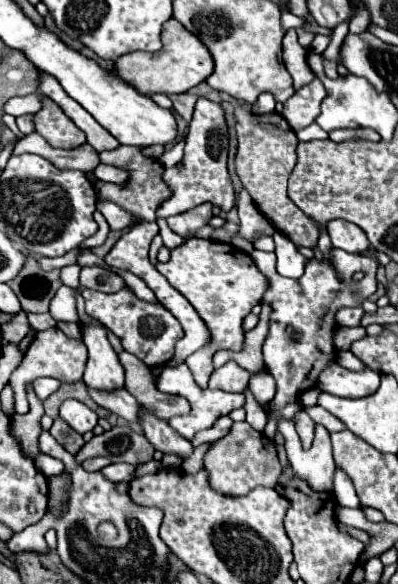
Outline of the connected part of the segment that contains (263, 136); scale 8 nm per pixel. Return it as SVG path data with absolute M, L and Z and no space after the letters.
M236 108L234 116L236 116L236 138L238 138L234 164L236 164L236 174L240 182L250 192L256 208L274 224L278 232L288 236L298 248L314 248L320 236L320 224L314 222L310 216L306 216L286 194L286 180L288 180L288 174L292 172L292 166L296 164L298 138L294 130L276 112L254 114L250 110Z

